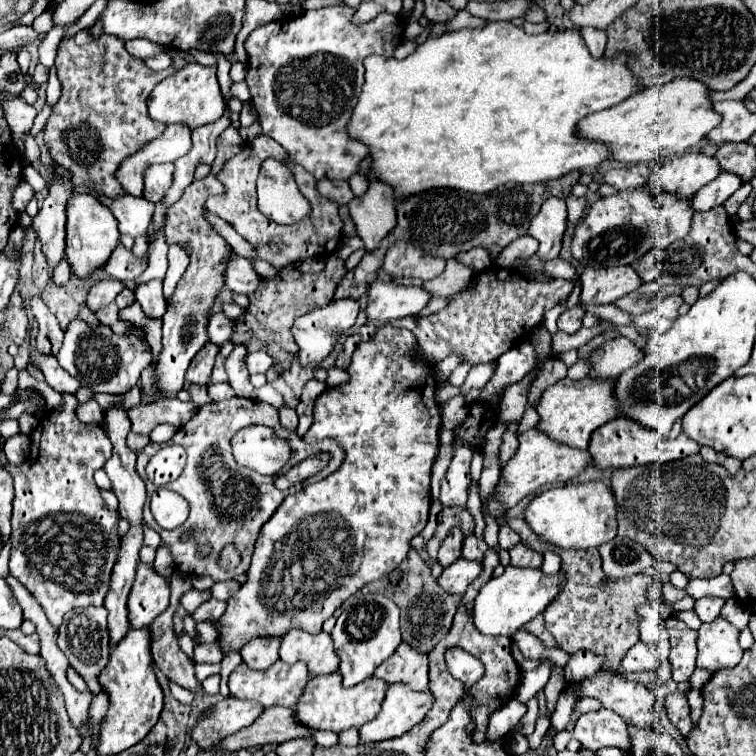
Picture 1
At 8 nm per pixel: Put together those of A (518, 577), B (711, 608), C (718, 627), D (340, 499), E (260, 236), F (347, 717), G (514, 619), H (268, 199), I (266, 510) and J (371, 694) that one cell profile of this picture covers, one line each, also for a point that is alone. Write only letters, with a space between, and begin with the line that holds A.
A G
B
C
D
E
F J
H
I

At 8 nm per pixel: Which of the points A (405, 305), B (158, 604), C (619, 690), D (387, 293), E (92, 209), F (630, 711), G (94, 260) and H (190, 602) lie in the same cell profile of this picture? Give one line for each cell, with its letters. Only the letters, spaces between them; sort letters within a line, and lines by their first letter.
A D
B
C F
E G
H

